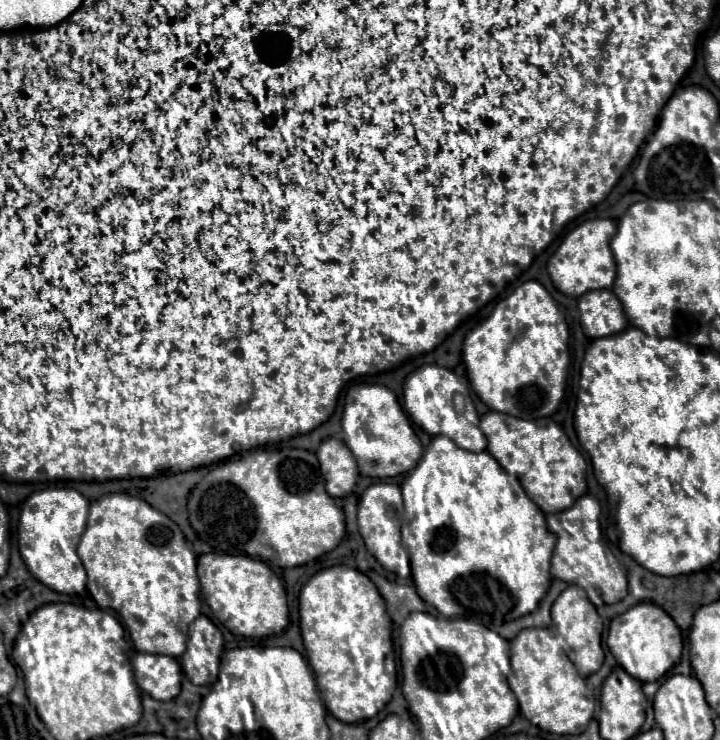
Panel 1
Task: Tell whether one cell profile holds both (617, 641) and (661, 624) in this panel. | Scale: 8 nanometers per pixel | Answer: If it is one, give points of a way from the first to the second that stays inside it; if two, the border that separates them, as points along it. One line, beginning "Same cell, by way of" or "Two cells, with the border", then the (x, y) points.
Same cell, by way of (628, 627), (640, 623)

